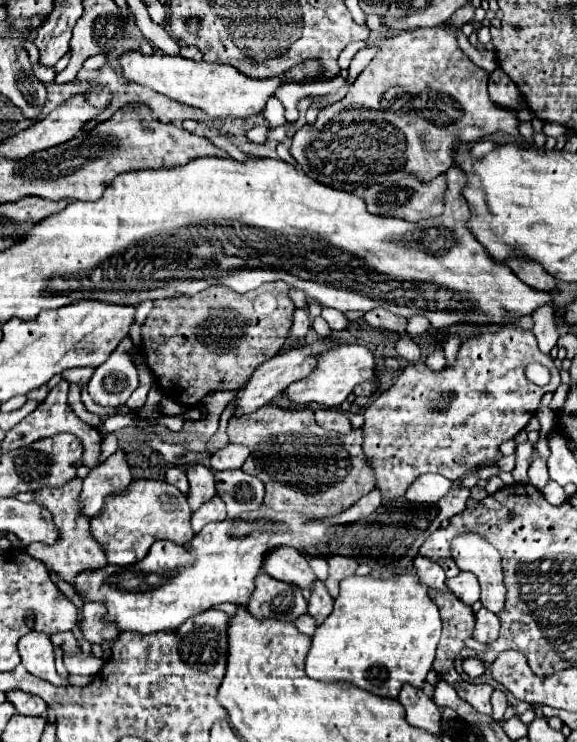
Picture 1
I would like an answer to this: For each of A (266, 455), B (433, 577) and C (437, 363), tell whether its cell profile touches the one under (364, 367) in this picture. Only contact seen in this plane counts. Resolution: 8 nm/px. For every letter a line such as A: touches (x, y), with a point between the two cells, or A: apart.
A: touches (302, 407)
B: apart
C: apart

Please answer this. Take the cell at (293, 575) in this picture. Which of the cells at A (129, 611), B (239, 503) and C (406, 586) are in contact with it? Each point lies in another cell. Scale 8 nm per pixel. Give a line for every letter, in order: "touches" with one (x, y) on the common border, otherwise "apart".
A: touches (278, 547)
B: apart
C: apart

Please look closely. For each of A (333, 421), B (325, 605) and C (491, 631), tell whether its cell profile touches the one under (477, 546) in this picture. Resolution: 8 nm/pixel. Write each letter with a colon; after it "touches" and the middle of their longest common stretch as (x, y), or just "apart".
A: apart
B: apart
C: touches (489, 611)

